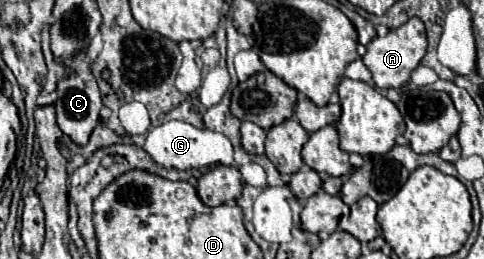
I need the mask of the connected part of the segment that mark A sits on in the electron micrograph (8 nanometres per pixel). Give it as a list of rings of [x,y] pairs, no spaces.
[[[412,17],[408,23],[390,29],[388,35],[376,37],[366,45],[366,55],[362,57],[364,65],[372,73],[372,81],[378,89],[400,89],[410,81],[410,73],[420,65],[422,57],[426,55],[426,31],[424,23],[418,17]]]

